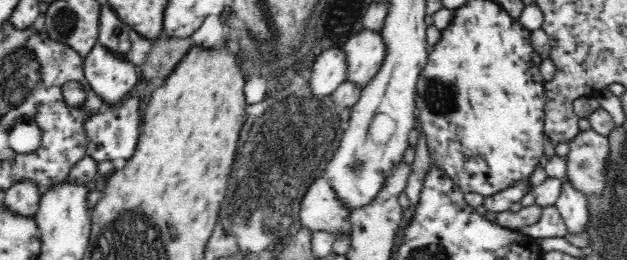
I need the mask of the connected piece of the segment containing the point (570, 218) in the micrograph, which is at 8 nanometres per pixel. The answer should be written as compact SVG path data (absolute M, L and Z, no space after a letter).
M565 182L561 197L557 199L555 206L560 211L567 233L573 236L587 234L589 219L591 219L588 197Z

